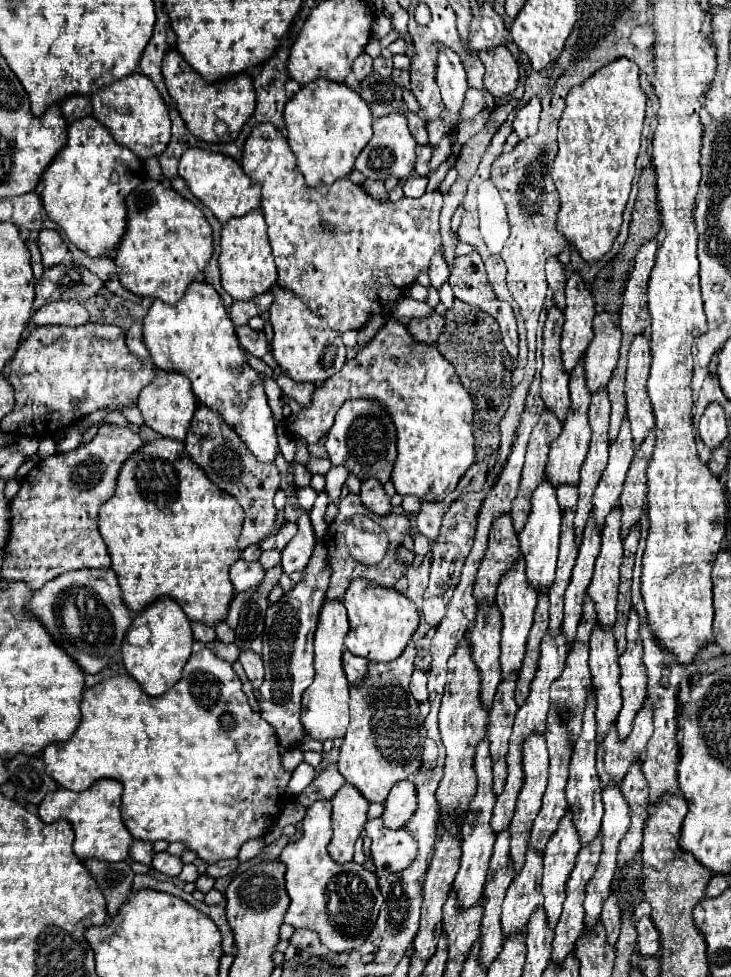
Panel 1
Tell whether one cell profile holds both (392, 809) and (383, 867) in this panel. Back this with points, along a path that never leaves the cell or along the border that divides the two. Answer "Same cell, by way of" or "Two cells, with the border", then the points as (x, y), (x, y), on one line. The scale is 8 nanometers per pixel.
Two cells, with the border (381, 817), (383, 819), (383, 824), (387, 828), (404, 829)

